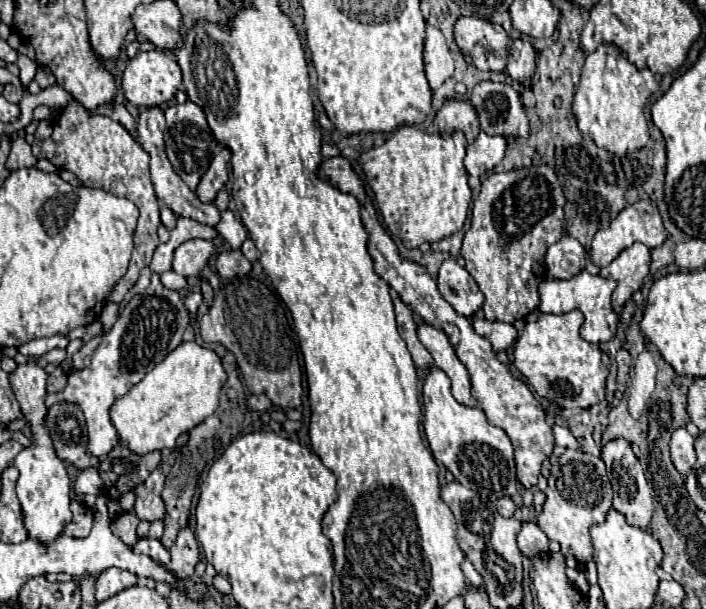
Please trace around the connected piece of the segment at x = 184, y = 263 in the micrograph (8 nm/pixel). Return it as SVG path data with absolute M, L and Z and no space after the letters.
M188 240L174 250L172 270L184 278L198 276L200 270L206 266L208 258L216 252L214 242L210 240Z

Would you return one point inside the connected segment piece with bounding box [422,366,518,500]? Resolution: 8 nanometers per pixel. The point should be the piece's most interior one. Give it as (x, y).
(480, 456)

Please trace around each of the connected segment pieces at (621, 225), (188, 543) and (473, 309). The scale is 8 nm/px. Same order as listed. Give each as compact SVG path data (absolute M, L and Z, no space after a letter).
M638 200L638 202L630 204L630 206L626 206L626 208L610 222L608 228L604 228L602 232L596 232L596 234L594 234L592 248L590 248L590 260L592 260L594 266L604 268L604 266L608 266L624 248L632 246L634 242L642 242L642 244L646 244L648 248L656 248L656 246L660 246L664 240L666 240L666 232L664 232L662 218L660 218L660 214L658 214L656 204L652 204L650 200Z
M192 526L182 528L176 544L170 548L170 554L172 554L172 560L168 568L178 578L194 578L194 566L200 560L200 548L198 548Z
M444 260L438 272L438 290L446 298L446 302L460 314L460 316L474 316L482 304L484 294L480 292L474 278L468 274L464 266L456 260Z

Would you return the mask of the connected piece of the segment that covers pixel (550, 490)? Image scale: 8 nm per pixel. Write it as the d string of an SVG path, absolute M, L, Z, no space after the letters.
M568 450L550 468L548 488L544 490L546 500L538 514L538 526L544 530L548 540L556 540L562 548L566 564L576 570L584 570L586 562L592 560L590 524L604 522L608 508L612 506L612 488L596 474L592 462L586 462L580 450Z

